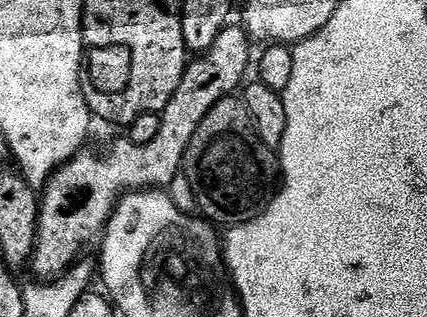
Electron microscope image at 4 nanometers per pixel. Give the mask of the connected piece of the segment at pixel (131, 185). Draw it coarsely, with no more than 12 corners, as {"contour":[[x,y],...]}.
{"contour":[[224,27],[186,65],[154,144],[82,150],[49,177],[28,263],[63,275],[126,193],[179,175],[195,127],[247,79]]}

